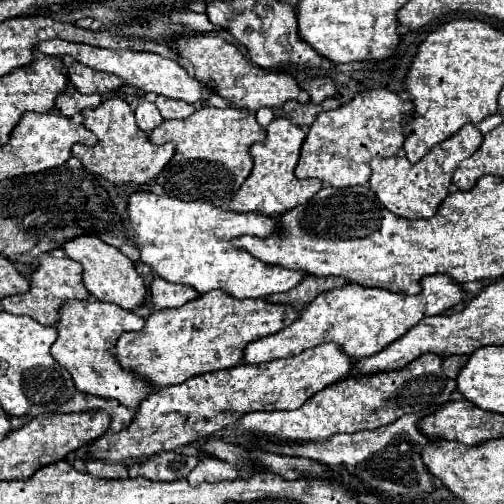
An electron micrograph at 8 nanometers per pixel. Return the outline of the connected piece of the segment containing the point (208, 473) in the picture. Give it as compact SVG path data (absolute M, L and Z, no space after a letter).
M204 457L186 477L192 487L202 483L218 483L218 481L232 481L238 477L238 469L230 463L224 463L220 459Z

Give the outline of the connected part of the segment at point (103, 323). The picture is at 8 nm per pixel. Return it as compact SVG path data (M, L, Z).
M96 299L64 301L56 323L58 339L52 343L50 353L64 369L68 369L78 391L108 399L112 397L118 399L122 405L136 409L136 405L140 405L140 401L150 393L152 387L144 379L120 369L114 359L114 343L124 331L140 331L142 327L144 317L136 315L134 311L126 311L114 303L100 303Z

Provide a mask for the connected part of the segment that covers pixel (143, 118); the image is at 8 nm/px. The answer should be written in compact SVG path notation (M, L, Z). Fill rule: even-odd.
M140 99L138 105L136 105L136 123L142 131L150 133L152 127L158 127L162 123L162 117L160 117L160 111L154 103L146 101L146 99Z

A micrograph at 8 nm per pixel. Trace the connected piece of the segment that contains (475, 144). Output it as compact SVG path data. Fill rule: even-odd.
M466 123L458 133L448 137L444 143L436 145L426 157L422 157L414 165L406 157L398 155L388 159L372 159L370 189L376 193L380 203L394 215L400 215L404 219L428 219L436 213L440 201L448 195L452 173L458 167L458 163L462 159L468 159L480 145L482 133L472 123Z

